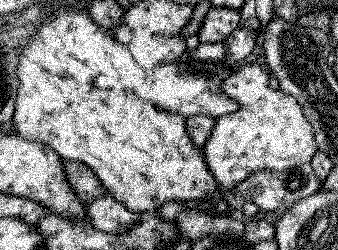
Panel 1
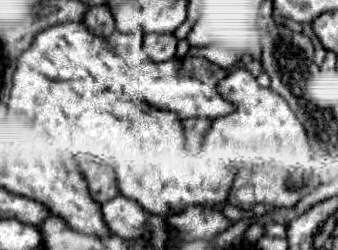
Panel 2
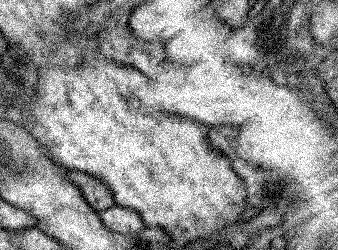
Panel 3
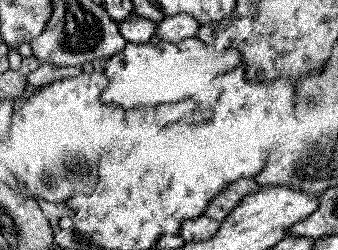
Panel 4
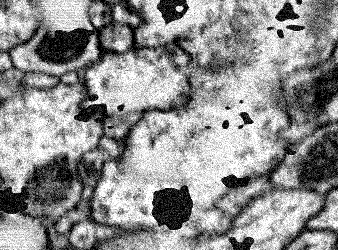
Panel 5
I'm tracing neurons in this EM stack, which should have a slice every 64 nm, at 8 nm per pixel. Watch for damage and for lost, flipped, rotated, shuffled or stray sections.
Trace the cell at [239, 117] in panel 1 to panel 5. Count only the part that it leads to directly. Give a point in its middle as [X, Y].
[36, 139]

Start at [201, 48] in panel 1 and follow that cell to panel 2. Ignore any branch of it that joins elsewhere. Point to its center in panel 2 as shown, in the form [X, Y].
[217, 53]

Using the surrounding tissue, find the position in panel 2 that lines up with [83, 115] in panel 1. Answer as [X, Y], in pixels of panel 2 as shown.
[72, 116]

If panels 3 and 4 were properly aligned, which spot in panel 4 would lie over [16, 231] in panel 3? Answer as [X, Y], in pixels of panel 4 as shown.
[304, 239]

